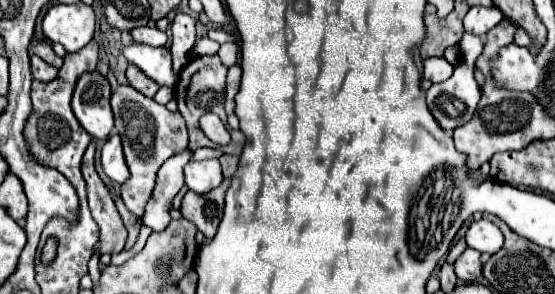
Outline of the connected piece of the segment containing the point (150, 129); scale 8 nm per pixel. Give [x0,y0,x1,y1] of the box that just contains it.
[112,85,188,217]

